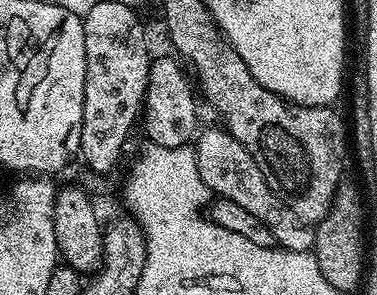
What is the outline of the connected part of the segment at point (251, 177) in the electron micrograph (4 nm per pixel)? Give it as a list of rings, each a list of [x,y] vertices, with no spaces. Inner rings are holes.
[[[216,125],[208,131],[200,130],[193,146],[201,181],[205,181],[212,196],[237,201],[237,205],[241,205],[245,213],[253,213],[253,217],[257,217],[257,221],[261,221],[261,225],[265,225],[265,229],[273,233],[276,244],[284,252],[311,251],[314,248],[314,230],[301,222],[293,209],[289,209],[289,205],[285,205],[285,201],[281,201],[281,197],[277,197],[277,193],[269,189],[269,181],[265,181],[261,169],[257,169],[257,161],[253,161],[249,149],[245,149],[241,141],[234,139],[222,126]]]

